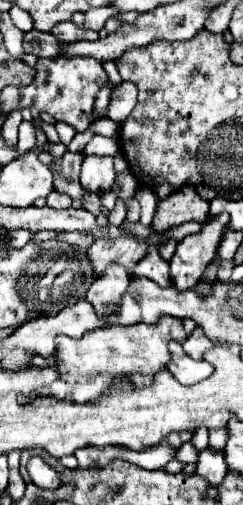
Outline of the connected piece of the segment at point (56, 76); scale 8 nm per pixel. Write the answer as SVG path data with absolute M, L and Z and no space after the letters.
M39 58L37 74L27 88L21 88L19 110L37 108L39 112L49 112L59 122L67 122L77 128L77 132L85 132L89 128L89 112L93 110L93 102L97 92L107 82L107 74L97 60L91 58Z

